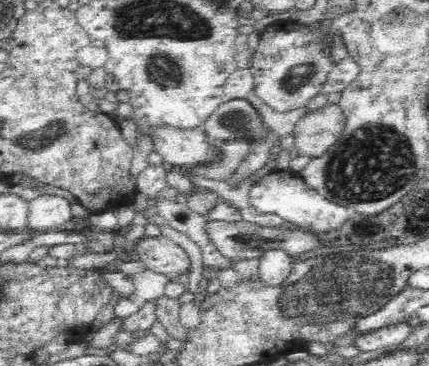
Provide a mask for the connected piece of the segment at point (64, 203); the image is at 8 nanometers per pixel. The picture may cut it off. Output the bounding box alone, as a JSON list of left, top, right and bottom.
[27,195,72,233]

